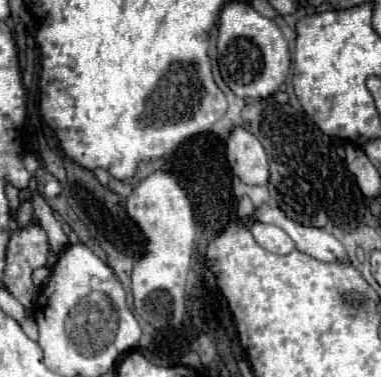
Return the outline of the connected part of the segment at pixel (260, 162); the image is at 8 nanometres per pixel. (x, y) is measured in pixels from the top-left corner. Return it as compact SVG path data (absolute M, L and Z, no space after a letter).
M234 127L226 143L226 159L232 171L248 185L268 183L268 157L264 147L244 127Z

